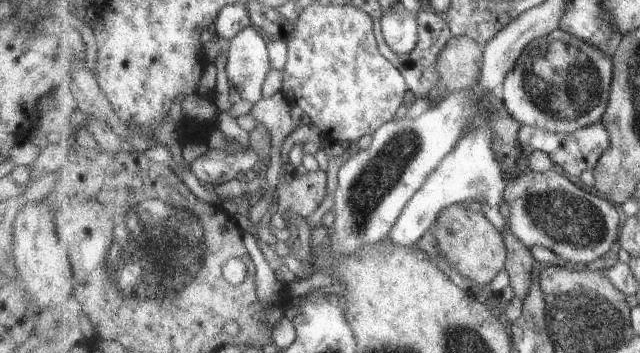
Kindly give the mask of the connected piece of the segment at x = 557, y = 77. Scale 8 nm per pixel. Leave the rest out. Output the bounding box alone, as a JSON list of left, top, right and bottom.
[501,28,615,133]

